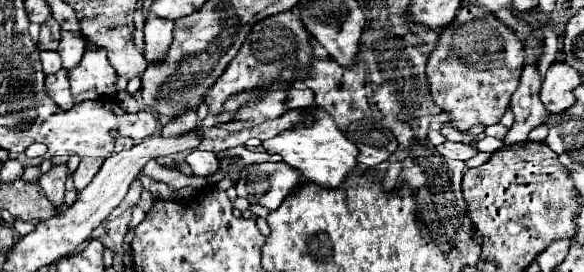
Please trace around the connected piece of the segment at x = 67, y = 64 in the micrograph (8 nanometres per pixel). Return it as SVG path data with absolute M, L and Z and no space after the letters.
M61 31L61 43L59 43L57 53L63 57L63 67L73 69L85 53L83 35L77 31Z

